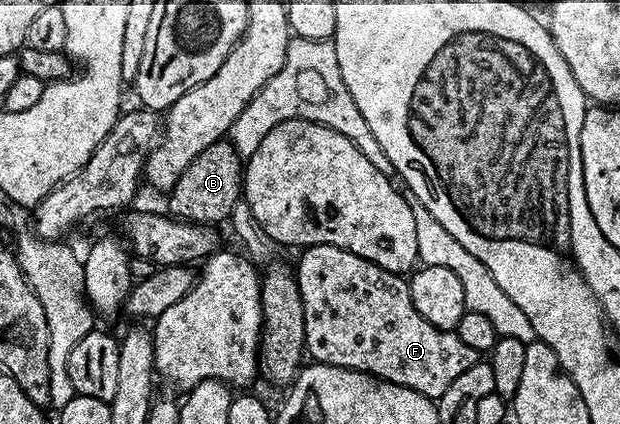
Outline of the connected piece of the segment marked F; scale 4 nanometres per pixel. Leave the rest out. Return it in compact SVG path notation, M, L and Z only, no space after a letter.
M308 245L300 253L303 254L299 257L297 280L305 311L305 349L312 362L370 373L372 377L397 383L400 389L412 389L422 397L438 399L445 395L453 379L481 360L480 353L461 343L455 332L433 327L429 319L421 316L421 311L413 307L406 276L377 267L375 261L361 259L353 251L332 245Z

